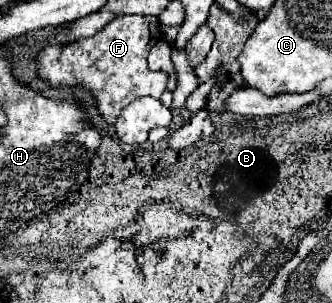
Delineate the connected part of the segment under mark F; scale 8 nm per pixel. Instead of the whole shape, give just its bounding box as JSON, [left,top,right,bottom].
[36,16,168,124]

